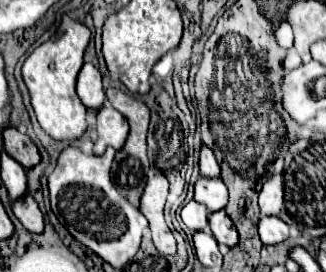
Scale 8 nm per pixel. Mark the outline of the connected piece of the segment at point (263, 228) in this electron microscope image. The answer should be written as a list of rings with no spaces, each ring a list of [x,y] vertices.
[[[265,216],[259,220],[259,236],[263,244],[279,244],[289,238],[289,226],[277,216]]]

